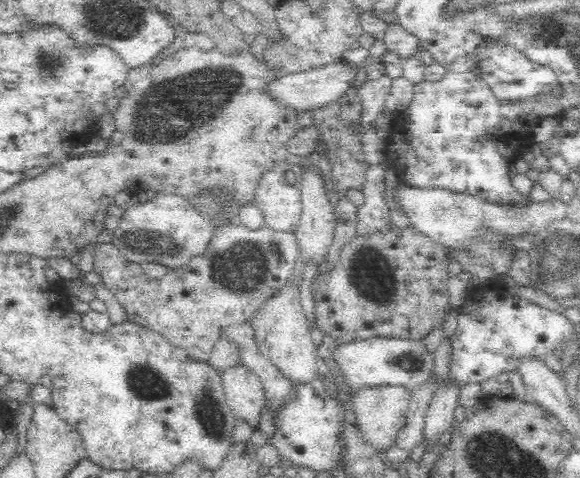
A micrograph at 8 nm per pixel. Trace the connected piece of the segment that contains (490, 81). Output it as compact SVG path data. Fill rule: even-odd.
M493 44L480 47L481 75L502 105L525 103L533 98L550 95L558 86L557 74L545 64L529 61L523 54L508 45Z

